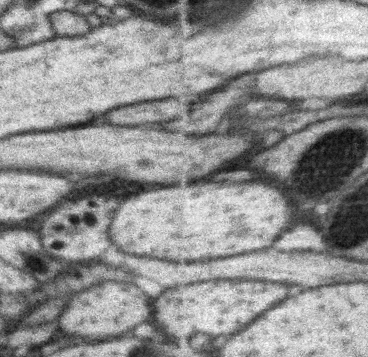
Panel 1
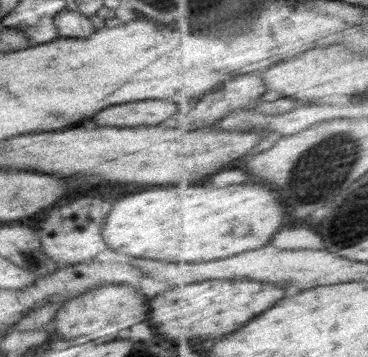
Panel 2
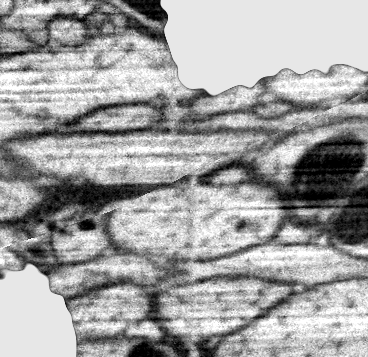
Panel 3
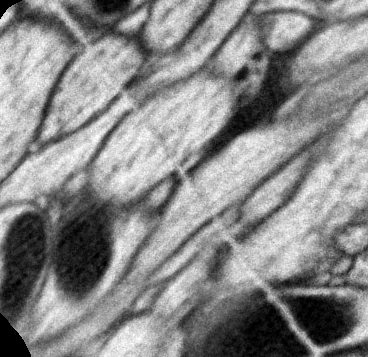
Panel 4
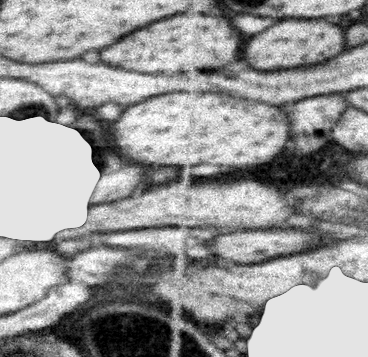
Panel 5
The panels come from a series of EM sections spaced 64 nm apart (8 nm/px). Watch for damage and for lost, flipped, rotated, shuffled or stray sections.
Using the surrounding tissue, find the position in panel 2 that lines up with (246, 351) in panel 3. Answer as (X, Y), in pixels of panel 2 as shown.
(236, 355)

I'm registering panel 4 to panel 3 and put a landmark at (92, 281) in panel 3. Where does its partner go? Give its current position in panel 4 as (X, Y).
(203, 32)

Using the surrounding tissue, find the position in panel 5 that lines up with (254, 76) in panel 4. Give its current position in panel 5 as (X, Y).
(303, 145)

